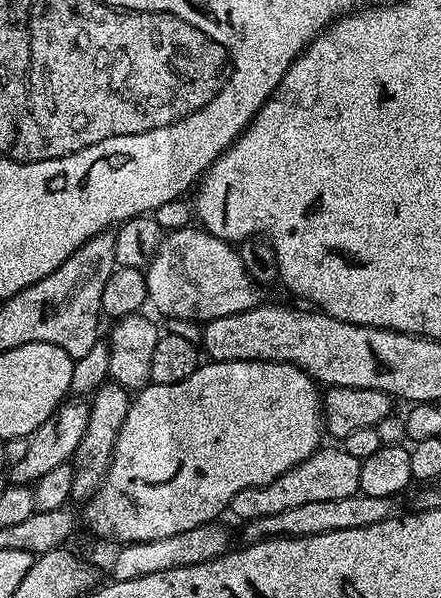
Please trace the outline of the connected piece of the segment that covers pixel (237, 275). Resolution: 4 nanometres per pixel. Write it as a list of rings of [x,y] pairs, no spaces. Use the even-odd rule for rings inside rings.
[[[193,227],[167,231],[154,257],[146,265],[144,292],[150,295],[151,306],[162,316],[197,322],[224,318],[228,314],[240,314],[258,307],[259,289],[248,270],[244,270],[239,249],[201,227]]]

